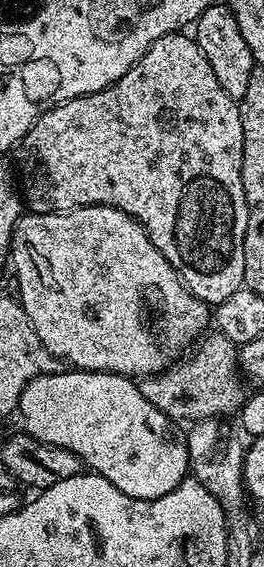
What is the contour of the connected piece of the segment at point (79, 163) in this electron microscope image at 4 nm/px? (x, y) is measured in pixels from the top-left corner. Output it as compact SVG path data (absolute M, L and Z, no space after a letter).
M175 32L165 34L160 40L120 76L108 88L100 92L87 94L85 98L69 98L58 106L51 106L44 111L32 124L32 128L19 140L16 147L18 154L18 166L16 162L16 174L20 179L21 189L25 197L34 202L43 202L43 207L54 212L75 210L78 206L111 206L128 216L132 216L148 232L152 244L172 264L172 268L178 277L185 282L194 295L201 302L217 308L232 292L243 289L244 286L244 236L248 228L248 204L244 196L244 184L242 183L242 153L244 152L244 128L242 127L242 112L239 103L216 81L212 72L212 64L208 64L208 56L200 52L197 41L189 33Z

